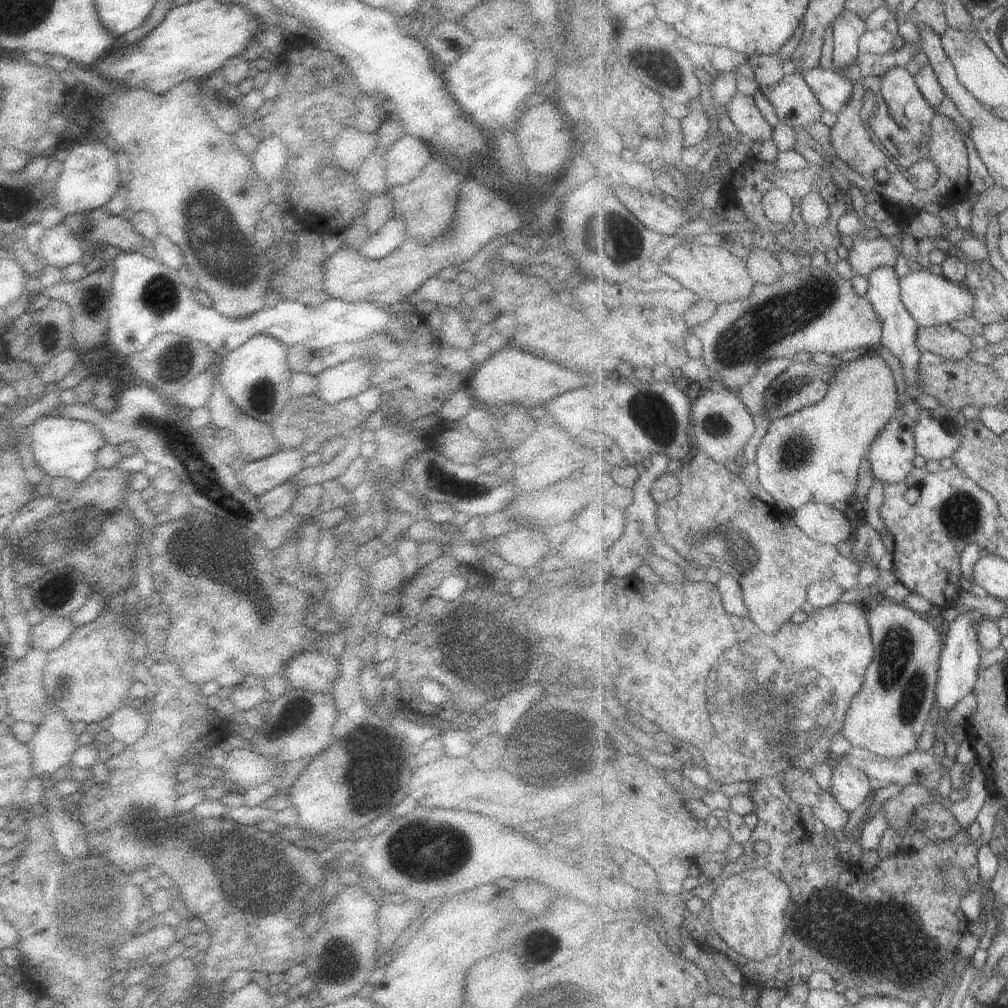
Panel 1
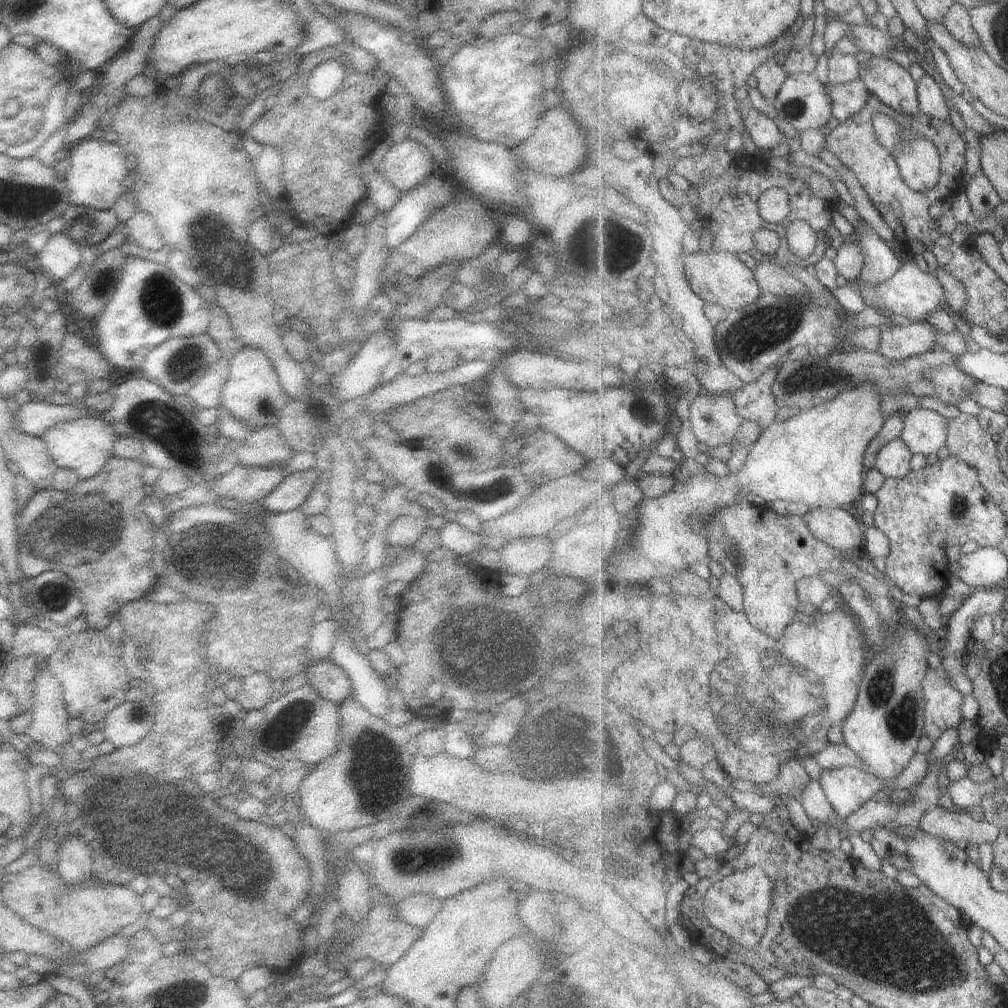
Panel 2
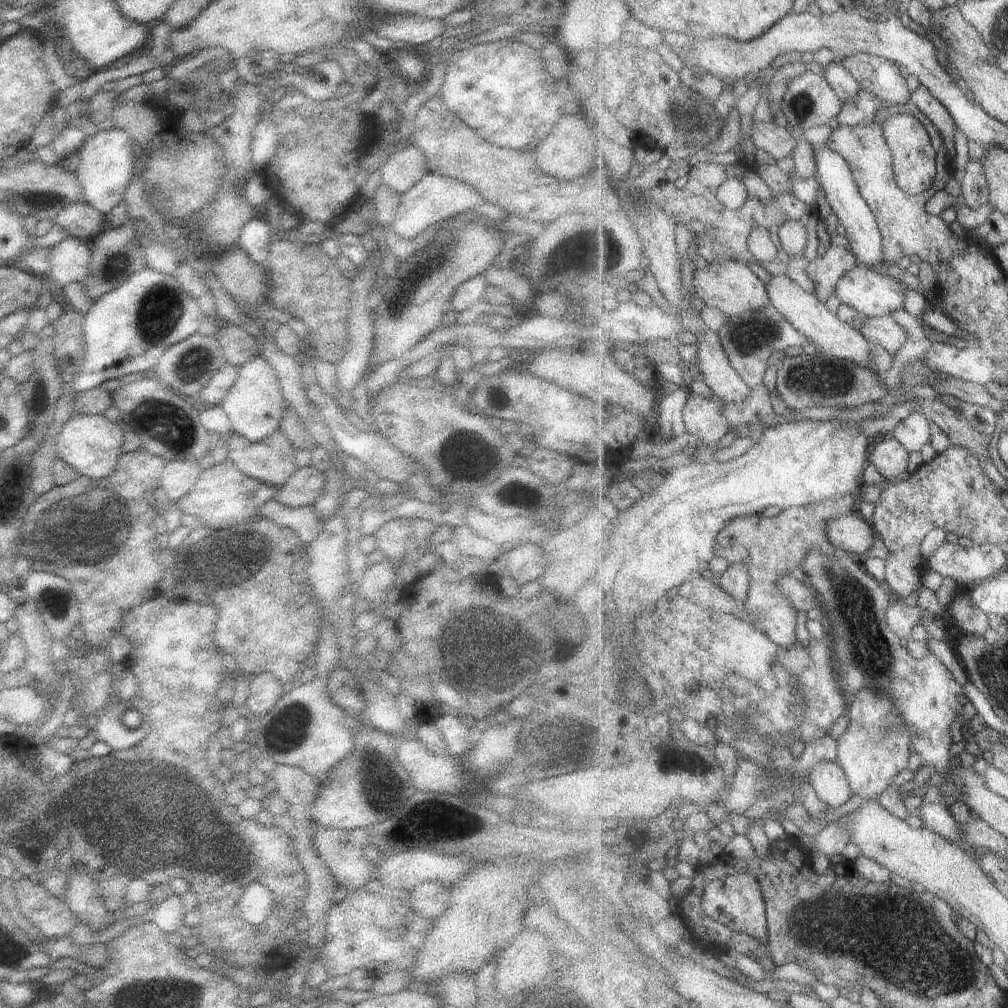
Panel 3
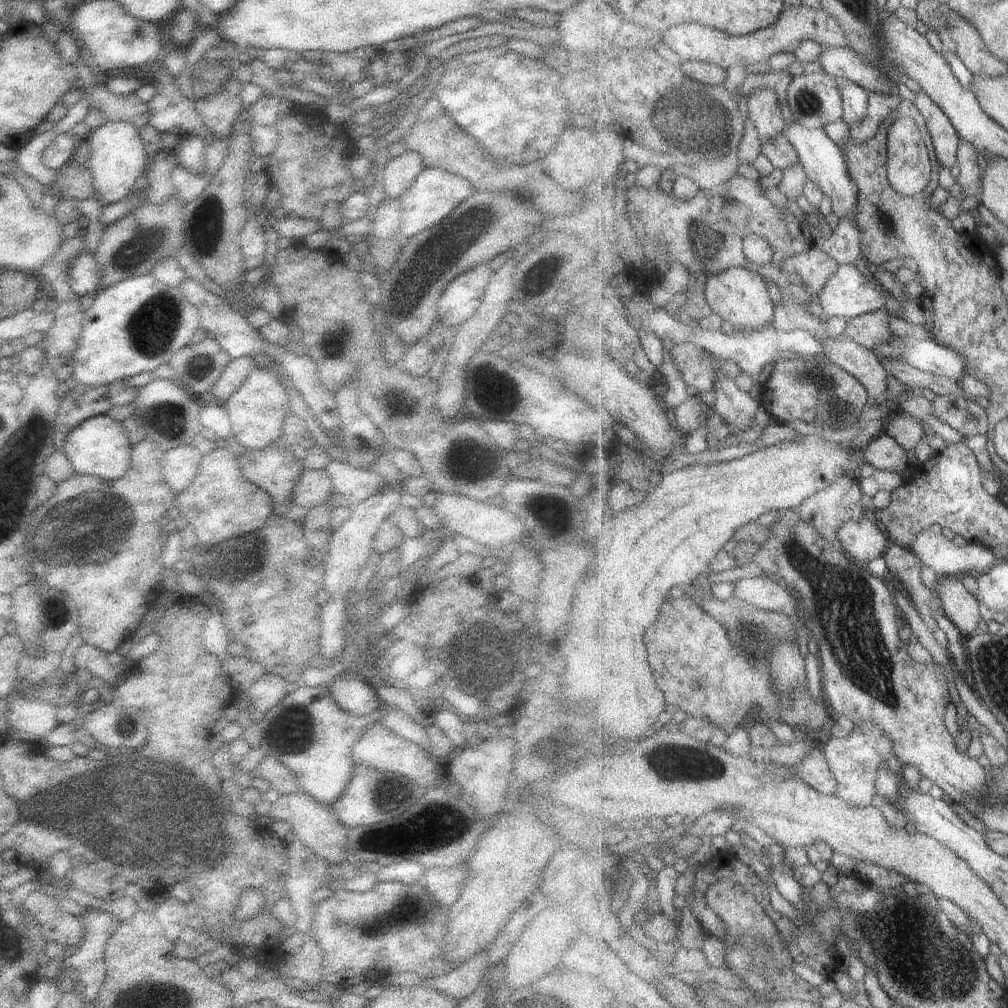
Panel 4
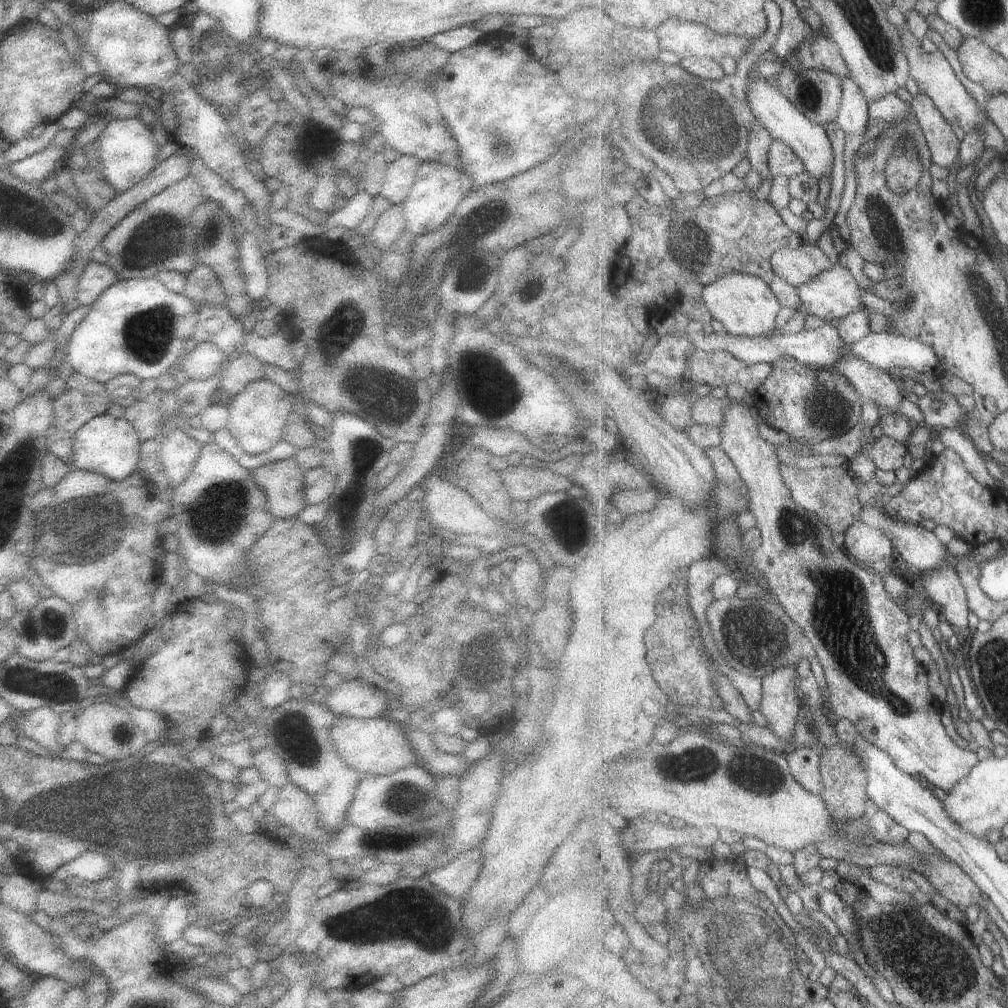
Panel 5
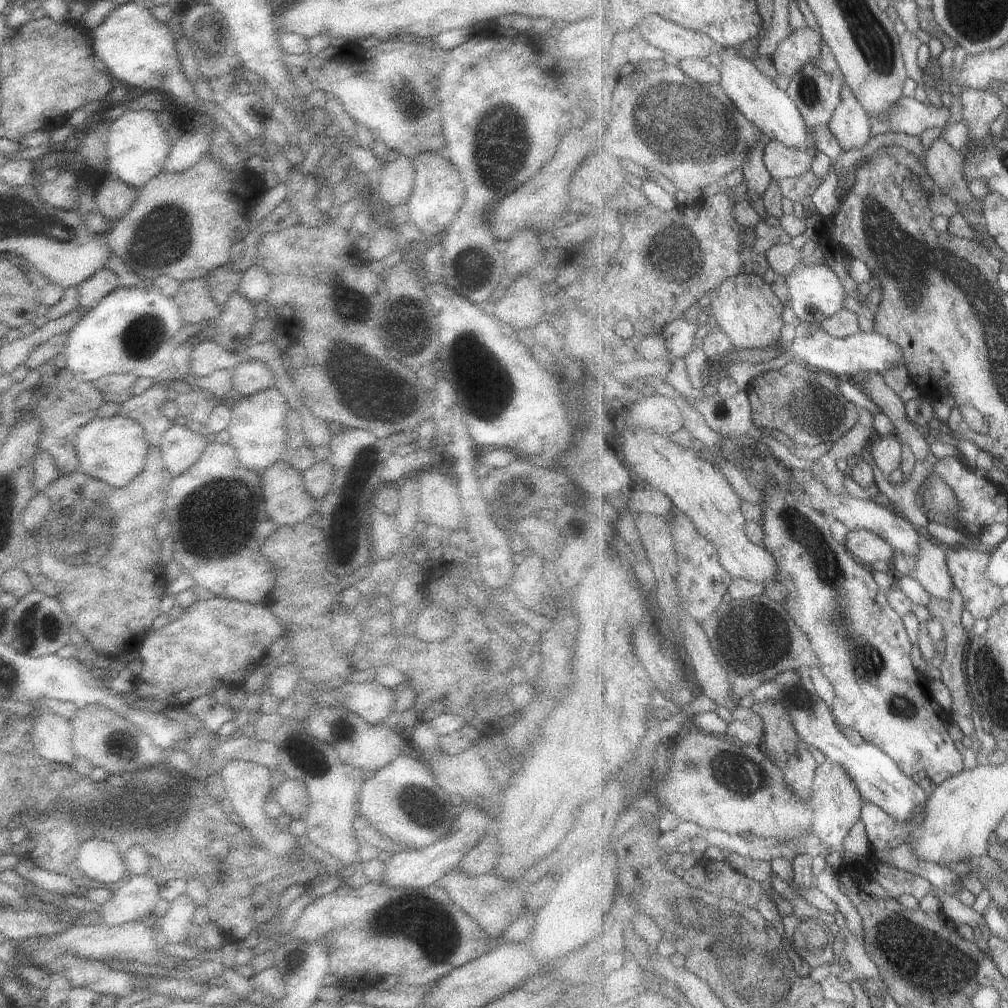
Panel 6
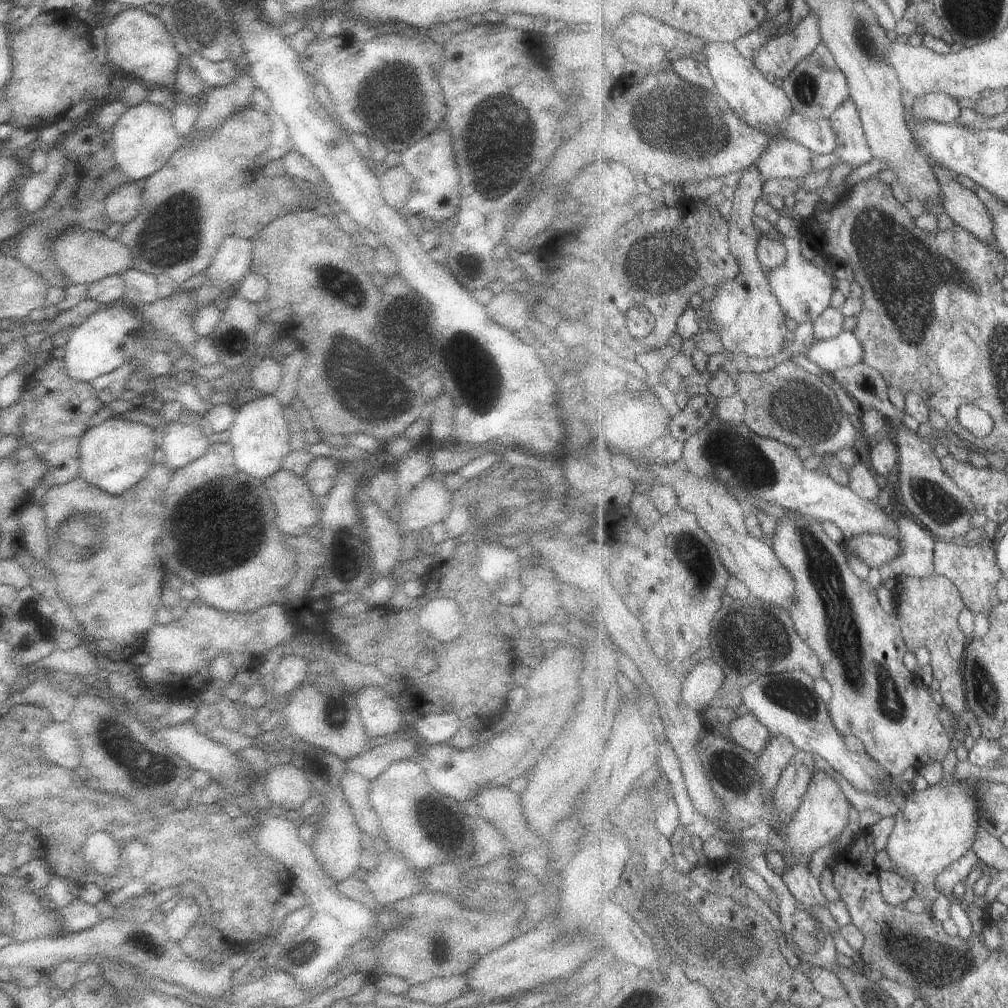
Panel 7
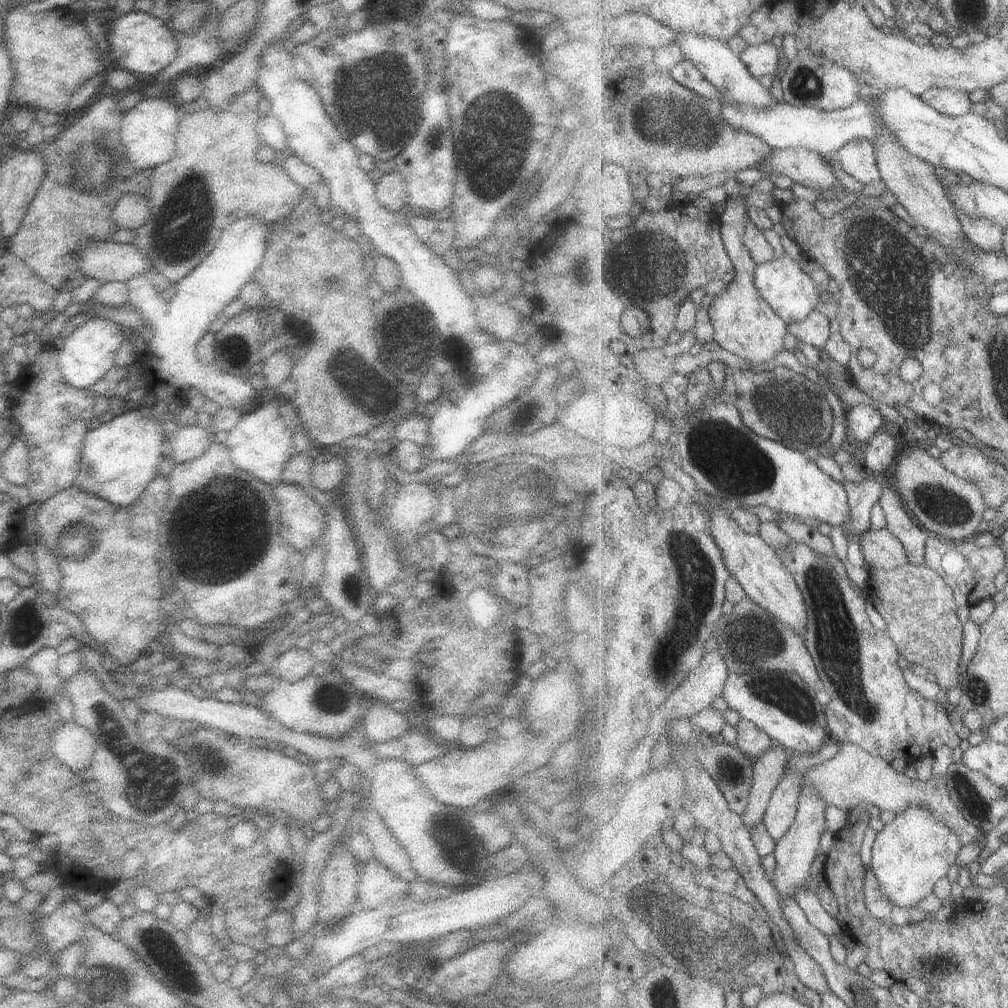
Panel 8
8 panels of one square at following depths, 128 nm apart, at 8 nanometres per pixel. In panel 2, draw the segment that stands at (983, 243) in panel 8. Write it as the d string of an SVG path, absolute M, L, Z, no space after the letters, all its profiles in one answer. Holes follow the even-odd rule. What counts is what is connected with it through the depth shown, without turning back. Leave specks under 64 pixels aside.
M924 73L918 80L918 101L920 109L926 115L944 121L949 119L949 106L945 102L943 88L931 73Z

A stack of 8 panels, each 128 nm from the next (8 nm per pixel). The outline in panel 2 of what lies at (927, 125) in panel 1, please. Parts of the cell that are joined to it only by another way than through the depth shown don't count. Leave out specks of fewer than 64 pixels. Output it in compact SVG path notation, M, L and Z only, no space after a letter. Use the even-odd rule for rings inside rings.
M874 55L860 68L860 79L871 95L876 96L898 112L921 112L918 101L918 81L913 80L907 68L885 55Z

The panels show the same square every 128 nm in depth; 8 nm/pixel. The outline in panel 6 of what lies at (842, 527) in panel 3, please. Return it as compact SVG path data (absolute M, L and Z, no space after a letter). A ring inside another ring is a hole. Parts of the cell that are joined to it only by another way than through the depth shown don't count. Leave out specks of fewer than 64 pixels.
M857 529L848 532L844 544L861 564L873 567L876 562L891 561L896 550L882 536L874 532Z

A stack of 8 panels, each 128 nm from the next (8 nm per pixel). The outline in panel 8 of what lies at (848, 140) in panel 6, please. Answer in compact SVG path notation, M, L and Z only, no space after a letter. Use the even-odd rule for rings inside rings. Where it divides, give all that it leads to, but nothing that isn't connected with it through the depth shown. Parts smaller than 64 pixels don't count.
M851 140L836 154L842 173L851 181L865 185L882 181L875 156L875 146L871 141Z

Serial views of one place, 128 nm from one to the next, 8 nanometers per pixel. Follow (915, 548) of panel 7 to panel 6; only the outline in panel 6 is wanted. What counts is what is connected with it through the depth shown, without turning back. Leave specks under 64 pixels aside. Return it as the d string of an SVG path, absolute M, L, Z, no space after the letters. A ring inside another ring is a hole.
M923 530L920 531L922 531L920 554L916 557L906 554L895 554L891 560L895 567L895 574L909 575L916 581L919 581L931 596L949 599L956 588L956 584L948 567L948 548L937 542L933 537L928 536Z

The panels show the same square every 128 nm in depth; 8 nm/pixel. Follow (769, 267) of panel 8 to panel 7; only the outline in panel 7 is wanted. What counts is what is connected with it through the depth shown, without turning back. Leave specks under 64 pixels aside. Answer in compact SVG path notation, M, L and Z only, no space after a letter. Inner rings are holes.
M786 237L783 241L788 250L787 260L785 264L767 270L768 281L780 300L786 316L798 324L803 322L814 323L832 306L832 300L835 292L837 292L834 280L825 269L813 264L813 261L810 260L804 240Z

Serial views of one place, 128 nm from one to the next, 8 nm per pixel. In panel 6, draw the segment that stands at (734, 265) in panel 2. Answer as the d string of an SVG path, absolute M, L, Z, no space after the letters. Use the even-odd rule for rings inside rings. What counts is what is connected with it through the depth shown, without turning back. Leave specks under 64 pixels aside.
M742 272L740 275L729 277L714 288L710 296L708 308L716 319L717 327L729 335L735 349L759 348L770 354L775 352L781 338L781 330L786 324L783 321L785 304L761 275L748 275Z

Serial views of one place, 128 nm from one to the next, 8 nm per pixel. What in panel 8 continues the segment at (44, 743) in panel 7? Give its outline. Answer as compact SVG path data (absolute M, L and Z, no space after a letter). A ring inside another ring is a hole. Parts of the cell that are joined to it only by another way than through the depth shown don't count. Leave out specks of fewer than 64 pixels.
M69 720L63 723L61 728L57 728L57 732L51 736L49 746L53 756L59 758L63 766L79 774L81 770L87 768L87 762L93 758L95 738L83 726Z

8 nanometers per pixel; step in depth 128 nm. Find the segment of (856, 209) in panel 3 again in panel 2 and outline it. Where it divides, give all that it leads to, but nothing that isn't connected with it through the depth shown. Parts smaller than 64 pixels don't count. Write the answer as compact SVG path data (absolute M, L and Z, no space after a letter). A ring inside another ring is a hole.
M863 220L862 222L865 224L863 228L853 230L856 233L855 240L858 238L857 242L863 249L865 257L865 266L859 278L868 285L878 285L889 280L902 267L902 262L899 262L899 258L895 256L893 250L889 247L889 244L883 241L883 239L877 235L877 232L875 232L874 229L871 229L871 227L869 227L869 225L867 225Z

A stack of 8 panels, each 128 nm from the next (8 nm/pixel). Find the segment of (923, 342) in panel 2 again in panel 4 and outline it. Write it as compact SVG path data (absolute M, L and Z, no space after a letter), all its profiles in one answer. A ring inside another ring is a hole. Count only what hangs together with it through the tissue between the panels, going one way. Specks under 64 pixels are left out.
M886 309L855 316L847 320L843 336L851 338L853 342L866 348L876 348L877 344L894 338L889 328L889 320L891 320L891 314Z

